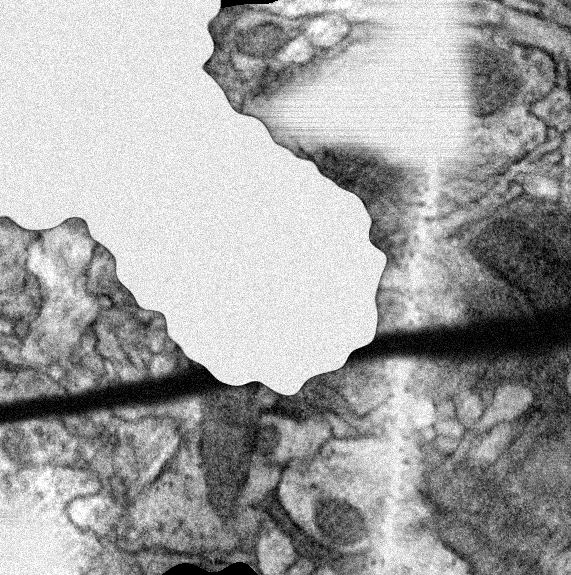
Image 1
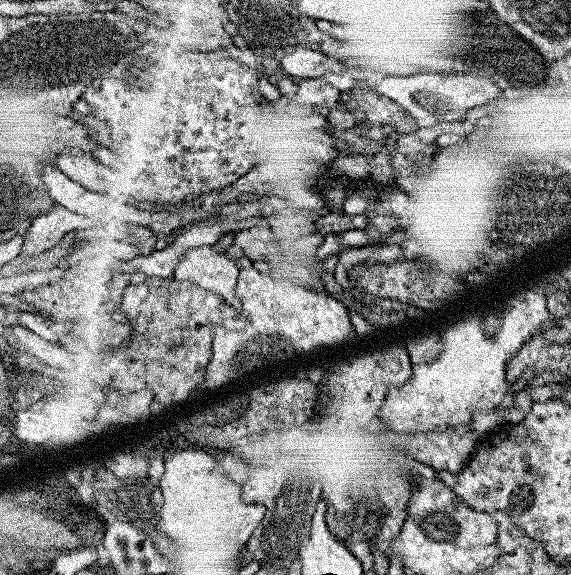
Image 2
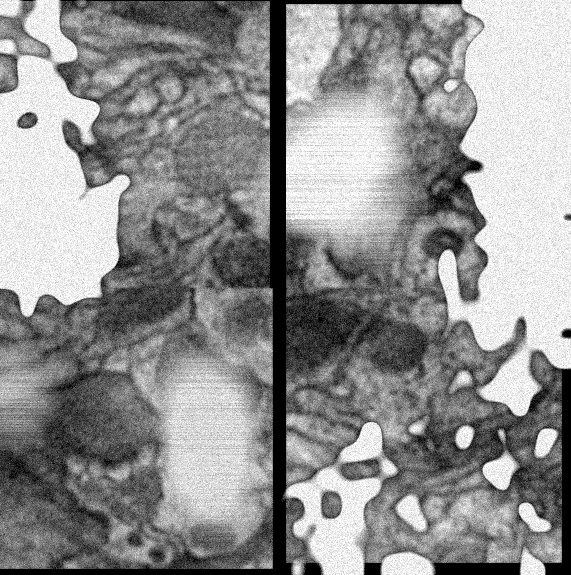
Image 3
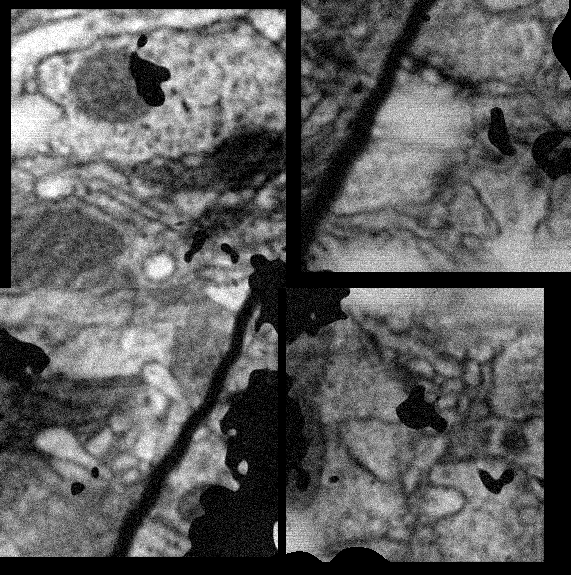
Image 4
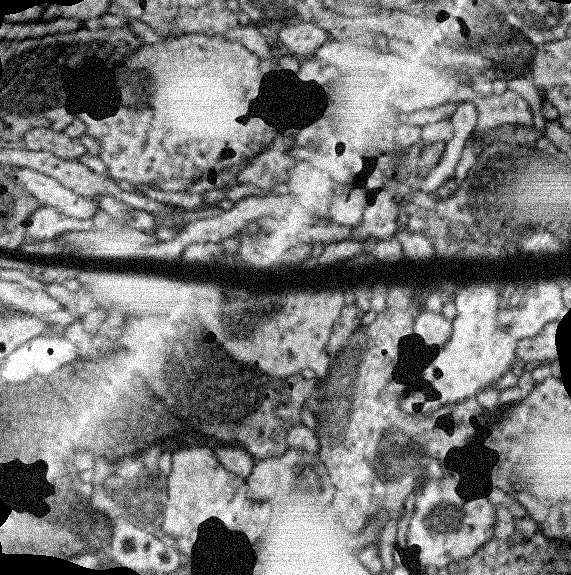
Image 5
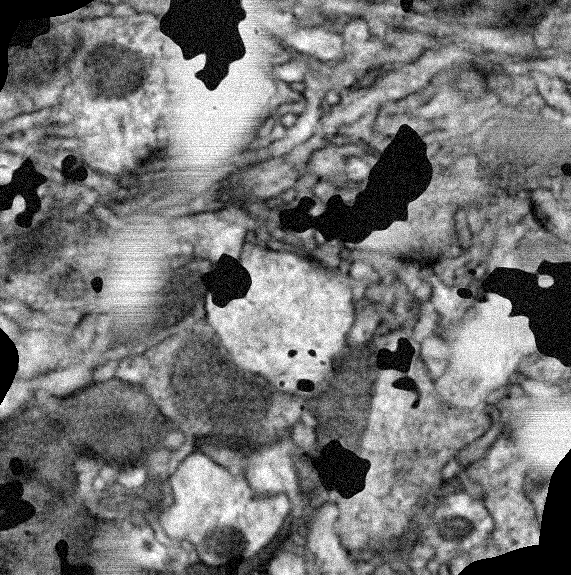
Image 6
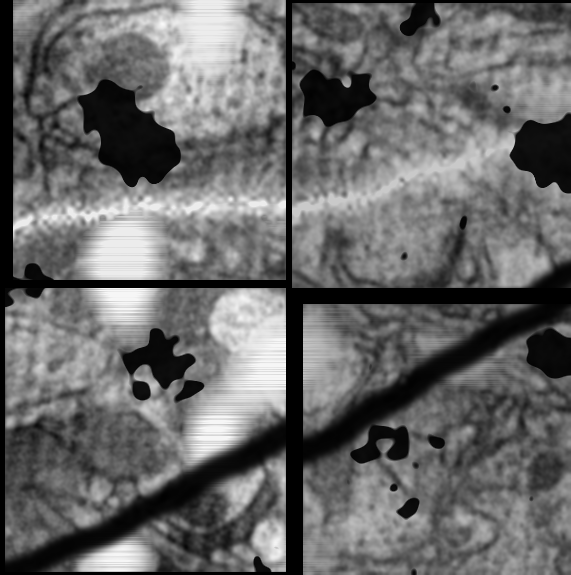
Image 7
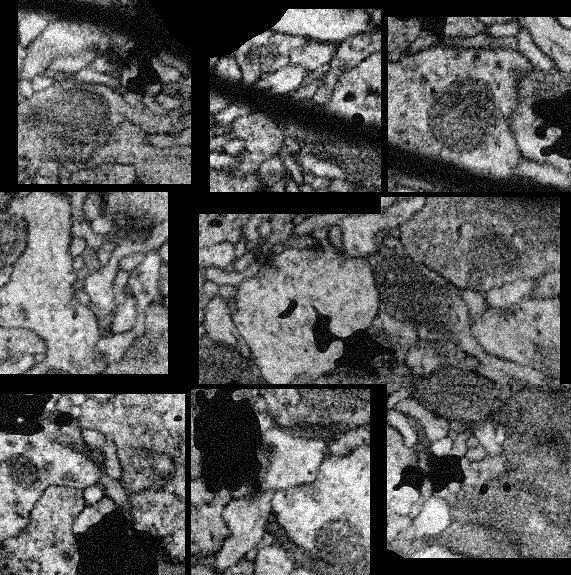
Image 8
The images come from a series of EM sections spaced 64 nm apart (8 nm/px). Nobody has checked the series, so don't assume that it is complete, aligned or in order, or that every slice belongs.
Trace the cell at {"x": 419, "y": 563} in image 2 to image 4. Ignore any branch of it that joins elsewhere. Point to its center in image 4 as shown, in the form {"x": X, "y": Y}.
{"x": 441, "y": 501}

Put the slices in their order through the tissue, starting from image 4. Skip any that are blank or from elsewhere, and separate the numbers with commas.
4, 1, 7, 8, 6, 3, 5, 2

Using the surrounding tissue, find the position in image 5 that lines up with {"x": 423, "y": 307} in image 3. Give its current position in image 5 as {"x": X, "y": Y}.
{"x": 154, "y": 46}

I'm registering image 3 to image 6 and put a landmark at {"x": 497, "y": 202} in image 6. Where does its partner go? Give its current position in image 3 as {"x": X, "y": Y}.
{"x": 195, "y": 202}

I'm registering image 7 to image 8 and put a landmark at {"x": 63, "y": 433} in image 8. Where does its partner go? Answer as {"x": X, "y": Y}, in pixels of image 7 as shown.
{"x": 498, "y": 430}

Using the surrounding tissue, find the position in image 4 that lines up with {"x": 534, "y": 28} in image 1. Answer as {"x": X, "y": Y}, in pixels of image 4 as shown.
{"x": 58, "y": 34}

